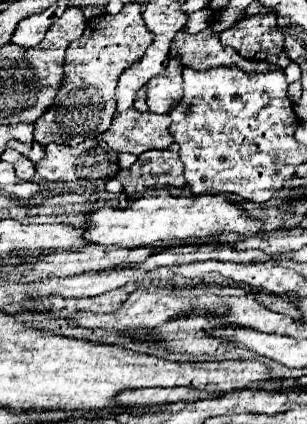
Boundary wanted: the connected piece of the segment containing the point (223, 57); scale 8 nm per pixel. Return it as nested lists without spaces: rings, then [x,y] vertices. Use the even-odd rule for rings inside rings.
[[[211,27],[199,33],[187,33],[185,29],[181,29],[173,39],[169,57],[179,59],[185,67],[201,71],[211,67],[237,67],[247,73],[265,73],[273,69],[265,61],[243,59],[231,47],[223,47],[219,41],[219,33],[215,33]]]

